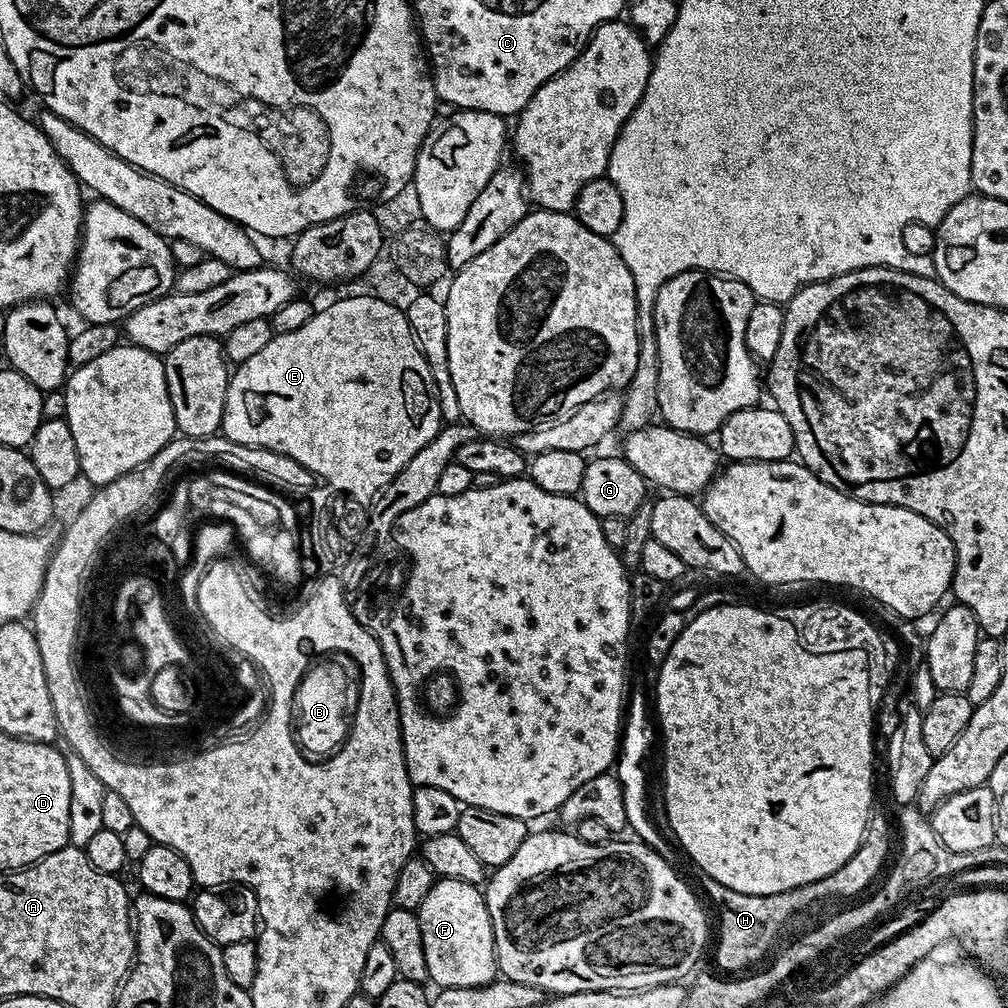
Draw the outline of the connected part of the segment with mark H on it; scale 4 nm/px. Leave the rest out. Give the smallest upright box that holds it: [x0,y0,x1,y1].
[704,810,888,974]

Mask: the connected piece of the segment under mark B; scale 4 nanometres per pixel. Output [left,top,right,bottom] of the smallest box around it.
[288,648,364,768]

